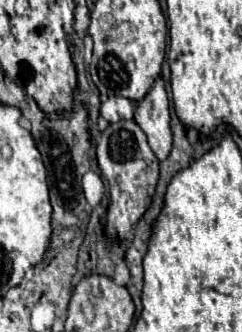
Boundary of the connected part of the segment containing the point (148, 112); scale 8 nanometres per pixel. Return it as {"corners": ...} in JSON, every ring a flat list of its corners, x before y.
{"corners":[[156,78,148,94,136,102,134,120,148,136,148,144,158,160,166,160,172,148,170,132,170,104,162,78]]}

